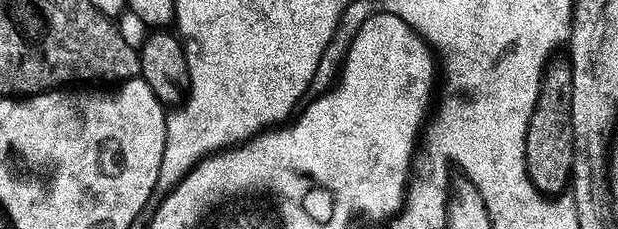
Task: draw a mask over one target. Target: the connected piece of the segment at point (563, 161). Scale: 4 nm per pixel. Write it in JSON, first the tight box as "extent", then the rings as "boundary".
{"extent":[527,62,575,197],"boundary":[[[552,62],[543,84],[539,86],[539,100],[529,121],[527,134],[527,172],[533,185],[545,195],[558,197],[568,190],[575,169],[575,134],[573,133],[573,69],[570,62]]]}

